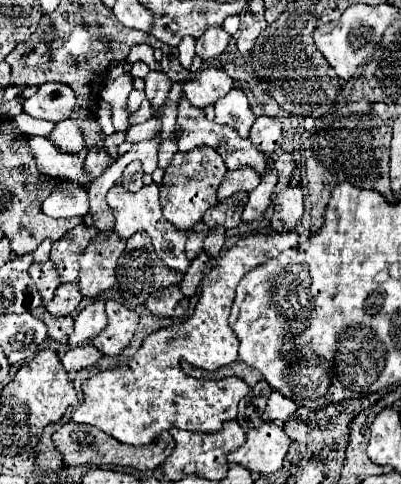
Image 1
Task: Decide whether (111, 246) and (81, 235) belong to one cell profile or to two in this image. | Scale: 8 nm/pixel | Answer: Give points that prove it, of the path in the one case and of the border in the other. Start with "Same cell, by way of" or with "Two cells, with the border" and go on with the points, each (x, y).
Two cells, with the border (76, 283), (80, 271), (80, 256), (93, 242), (93, 239), (97, 238), (100, 232)

